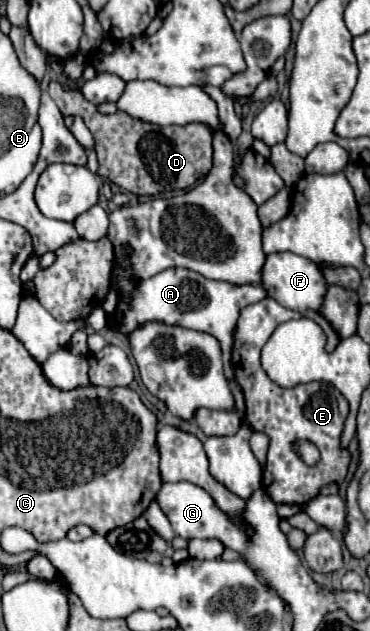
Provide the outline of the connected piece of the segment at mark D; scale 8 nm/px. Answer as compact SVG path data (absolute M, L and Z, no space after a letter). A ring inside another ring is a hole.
M52 81L50 97L56 101L64 115L80 115L86 127L92 131L94 149L98 153L98 175L124 191L136 195L156 195L176 189L192 187L200 177L206 177L212 169L212 129L204 123L190 125L148 125L130 115L116 111L114 115L102 115L96 107L84 99L78 89L64 91L60 83Z

